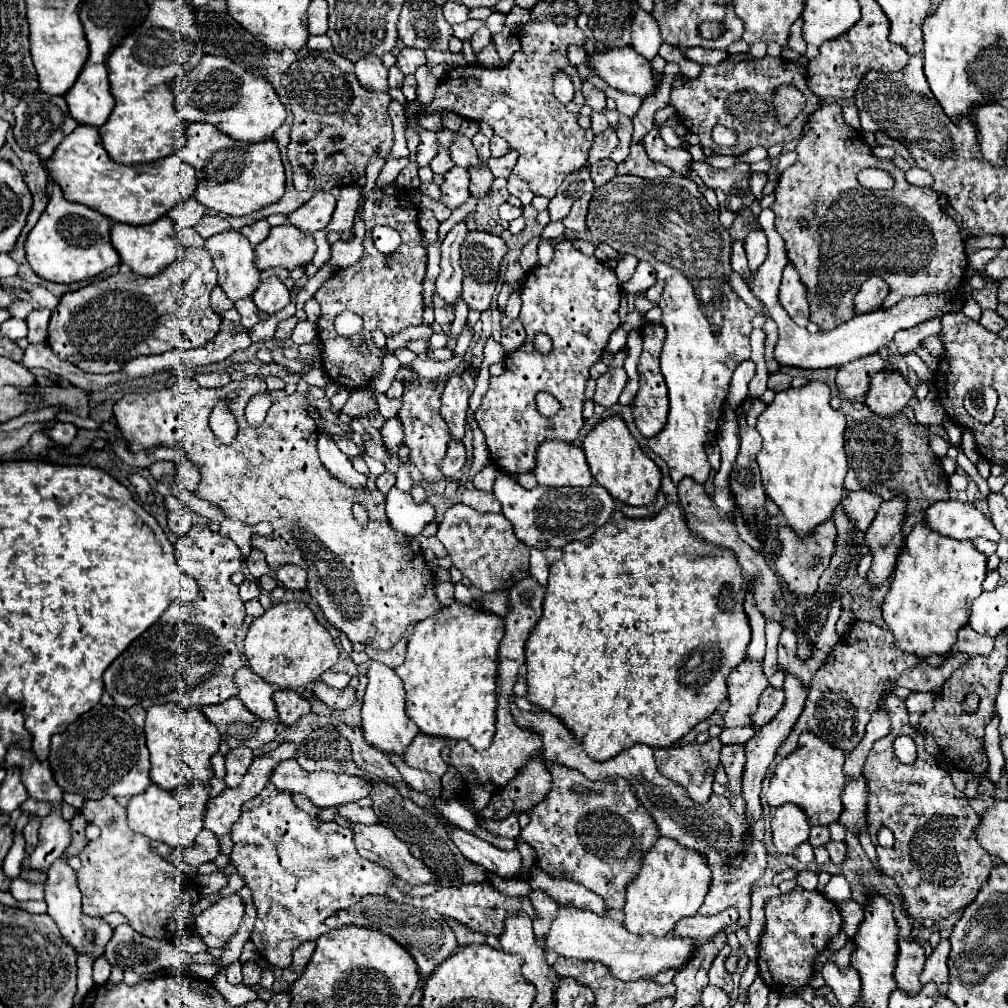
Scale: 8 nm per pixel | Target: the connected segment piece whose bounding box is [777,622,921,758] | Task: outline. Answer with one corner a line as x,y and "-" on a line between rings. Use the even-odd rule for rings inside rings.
855,622
829,652
825,666
815,672
805,710
787,740
779,746
777,756
785,758
791,754
797,748
797,738
801,732
813,732
831,746
851,752
861,742
873,710
877,710
875,704
881,696
881,688
885,688
885,682
897,674
903,674
907,668
917,666
919,662
919,656
897,650
895,636
889,630
869,622

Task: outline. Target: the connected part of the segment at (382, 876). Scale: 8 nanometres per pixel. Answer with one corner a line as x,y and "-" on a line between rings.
271,782
253,800
245,802
243,814
237,826
231,830
231,840
233,852
229,856
229,864
235,866
237,874
251,890
253,904
257,908
251,940
261,958
277,968
287,968
291,964
291,954
301,942
315,940
327,932
327,928
321,928
325,918
333,916
341,908
355,906
365,896
383,896
387,892
387,884
393,878
393,874
377,862
369,862
359,856
351,828
311,818
307,812
293,804
291,794
281,794

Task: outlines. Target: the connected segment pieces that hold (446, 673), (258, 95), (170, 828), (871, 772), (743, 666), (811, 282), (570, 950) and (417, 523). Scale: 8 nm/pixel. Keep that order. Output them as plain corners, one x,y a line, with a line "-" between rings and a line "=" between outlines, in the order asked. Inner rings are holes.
453,602
435,616
415,624
407,642
405,662
395,670
407,694
407,716
419,726
419,732
445,740
467,740
475,750
483,752
491,746
495,734
497,710
497,646
501,642
501,618
483,614
471,606
=
203,56
191,72
173,82
173,94
183,120
209,122
231,138
245,142
269,140
287,116
271,82
241,70
241,66
221,56
=
193,780
187,787
163,790
151,784
143,794
131,796
127,804
127,824
133,832
139,832
151,840
165,842
173,848
189,848
195,836
201,832
201,818
205,818
205,802
209,800
210,784
=
891,694
891,698
887,698
885,704
887,704
887,712
891,716
891,734
873,744
869,758
865,762
865,768
863,768
863,774
869,780
867,782
869,784
869,814
867,814
869,836
877,848
879,868
889,878
893,878
899,886
899,892
901,892
903,902
905,902
905,912
917,922
923,922
925,918
931,918
933,922
941,922
947,916
951,916
953,912
963,910
965,906
969,906
975,900
981,886
987,882
991,868
995,866
995,858
985,848
981,848
981,844
977,842
975,828
979,826
981,818
969,806
965,794
953,786
949,772
937,764
935,756
925,752
923,738
909,724
909,714
907,714
905,702
899,700
895,694
-
901,734
911,736
917,744
919,756
917,756
917,762
911,766
901,764
897,760
893,748
891,748
891,742
-
883,826
895,834
895,846
893,848
881,848
877,844
877,832
-
915,842
927,842
927,848
915,846
=
745,658
729,674
727,686
729,686
729,710
725,712
725,724
753,726
749,718
753,710
757,710
757,700
761,692
769,686
769,680
763,674
763,662
=
837,102
825,104
807,116
807,126
795,152
797,162
781,172
775,188
775,202
769,208
775,212
775,226
785,240
787,258
807,288
811,322
815,322
819,330
833,330
855,316
853,298
869,276
883,278
891,288
883,306
893,306
907,296
929,292
951,294
961,288
961,282
965,280
967,256
959,226
939,206
937,194
933,194
931,188
907,184
903,170
899,170
891,158
877,162
877,158
869,154
869,146
865,144
863,136
845,124
841,106
-
863,168
879,168
893,174
895,186
891,190
865,190
857,182
857,172
-
801,220
807,222
807,228
801,228
=
559,908
557,918
551,924
547,934
547,950
557,952
559,956
573,958
573,960
593,960
609,966
611,976
623,982
635,982
653,978
665,970
681,970
695,954
697,940
693,938
679,938
679,936
665,936
665,938
633,938
619,922
613,918
589,914
583,910
573,908
=
391,488
387,494
387,518
395,530
417,536
427,524
435,520
435,508
429,500
423,500
419,504
413,500
411,492

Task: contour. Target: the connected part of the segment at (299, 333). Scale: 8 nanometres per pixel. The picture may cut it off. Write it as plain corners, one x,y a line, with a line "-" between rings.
309,320
299,322
299,324
295,326
295,330
293,330
293,336
291,336
291,340
293,340
297,346
309,344
309,342
313,342
315,338
317,338
317,326
315,326
313,322
309,322

